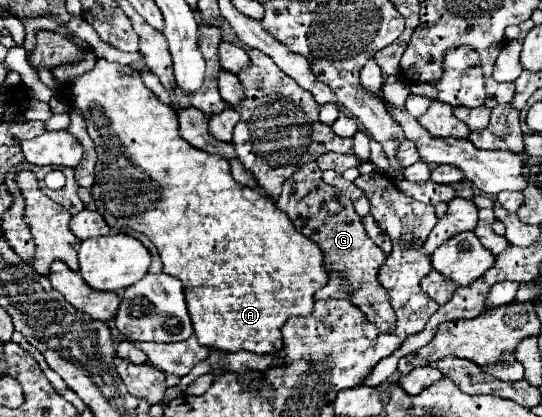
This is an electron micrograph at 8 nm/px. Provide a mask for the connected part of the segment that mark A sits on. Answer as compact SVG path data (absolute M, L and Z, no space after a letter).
M103 58L97 60L95 68L87 74L83 74L83 78L75 78L73 82L73 100L75 106L79 106L79 110L83 110L83 118L87 122L87 132L91 136L91 140L95 142L95 150L97 150L97 166L95 166L95 184L91 188L91 196L97 204L97 212L105 218L105 222L117 230L117 232L141 232L145 234L159 250L159 256L163 260L163 272L171 274L173 278L179 278L183 284L183 292L185 292L185 300L187 300L187 308L191 314L191 322L195 328L195 336L199 340L199 344L203 346L211 346L213 350L223 350L223 352L239 352L239 350L247 350L253 354L277 354L283 348L281 342L281 326L291 318L291 316L307 316L313 310L313 294L323 288L327 284L327 272L323 270L321 264L321 250L319 246L315 246L313 242L307 242L307 238L303 238L303 234L299 234L293 226L291 220L275 208L273 200L259 194L253 188L247 188L239 182L233 180L231 170L229 170L229 162L219 156L219 154L209 154L203 150L197 150L195 146L191 146L189 142L185 142L179 136L179 122L177 122L177 112L169 106L163 104L141 80L141 74L137 70L133 70L131 66L121 66L121 64L111 64Z

